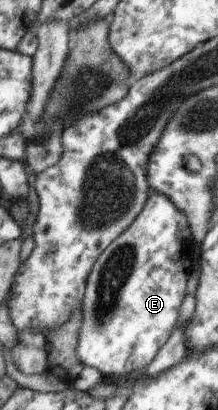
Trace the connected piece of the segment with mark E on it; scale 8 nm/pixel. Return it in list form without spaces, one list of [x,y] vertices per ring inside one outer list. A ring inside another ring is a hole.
[[[150,192],[138,217],[102,253],[89,273],[83,306],[83,322],[79,329],[77,358],[84,365],[96,367],[101,375],[120,379],[132,372],[146,371],[157,351],[168,341],[177,327],[180,304],[185,298],[186,282],[194,268],[197,243],[187,217],[163,193]]]

